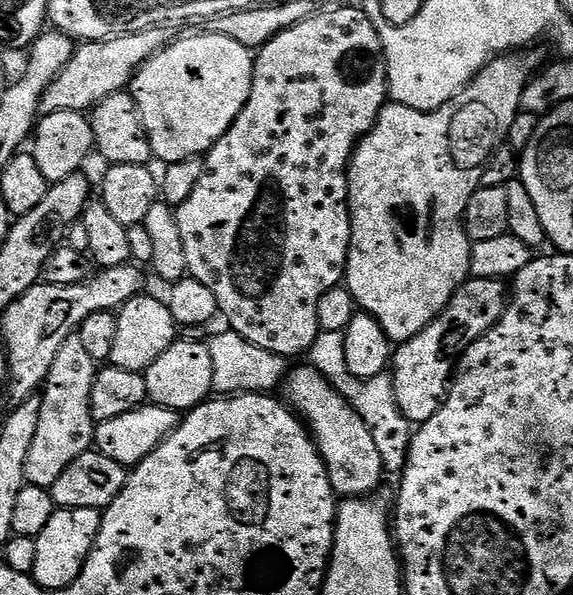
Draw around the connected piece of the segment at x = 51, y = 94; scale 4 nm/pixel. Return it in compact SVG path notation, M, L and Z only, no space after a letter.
M160 26L146 28L137 34L125 34L121 38L112 40L92 40L83 42L76 47L73 58L53 78L53 82L43 92L39 103L39 110L43 116L57 114L58 112L90 113L109 94L117 94L124 91L135 77L137 69L149 58L153 58L166 48L169 43L168 29Z

